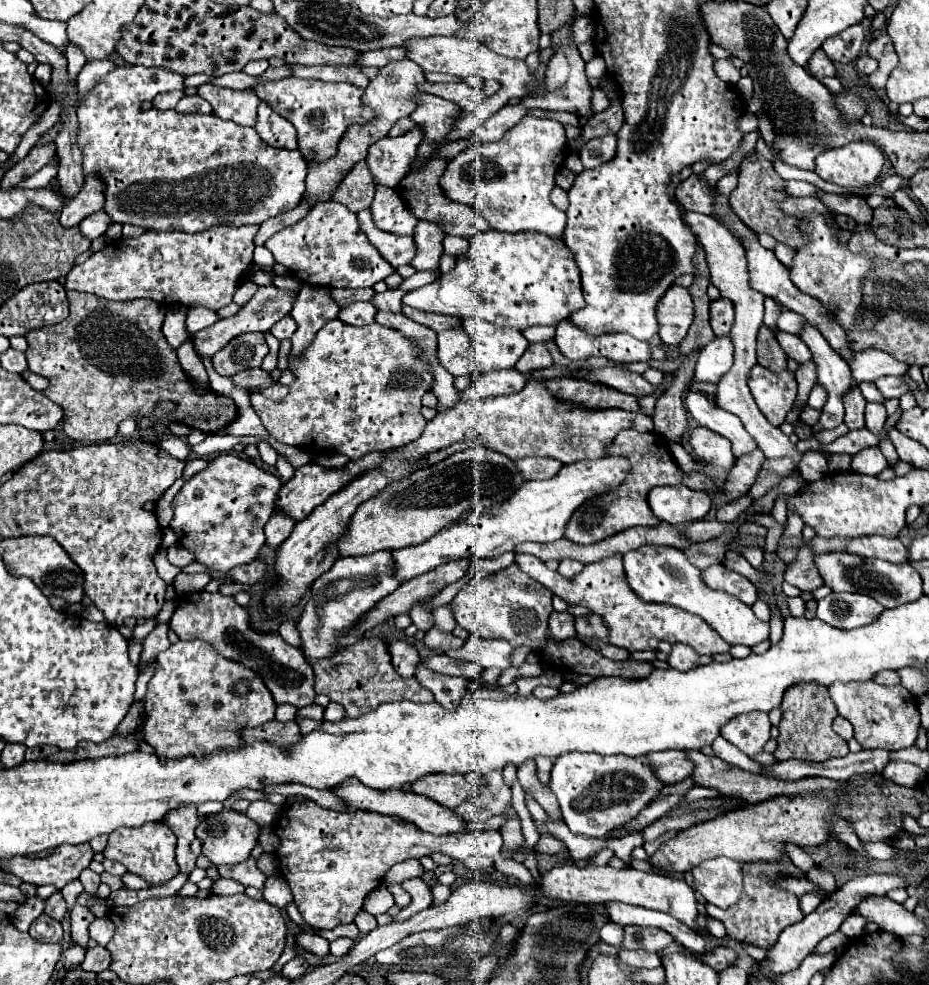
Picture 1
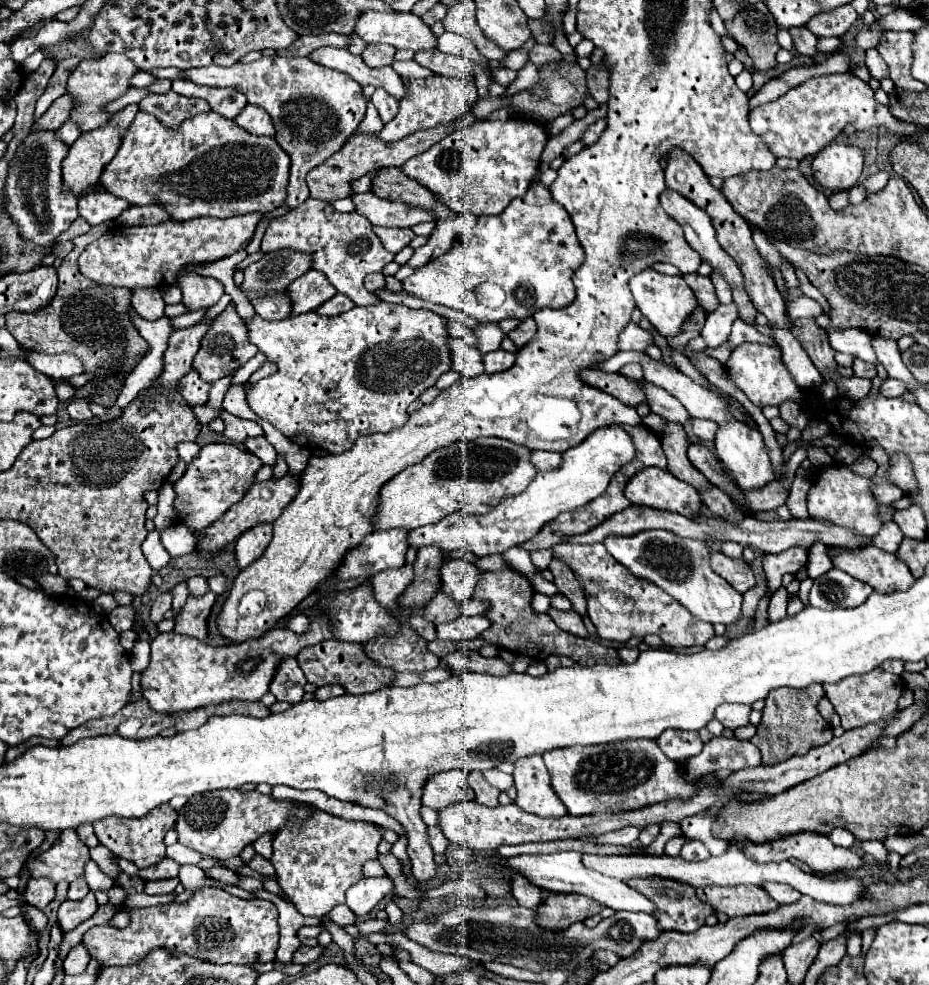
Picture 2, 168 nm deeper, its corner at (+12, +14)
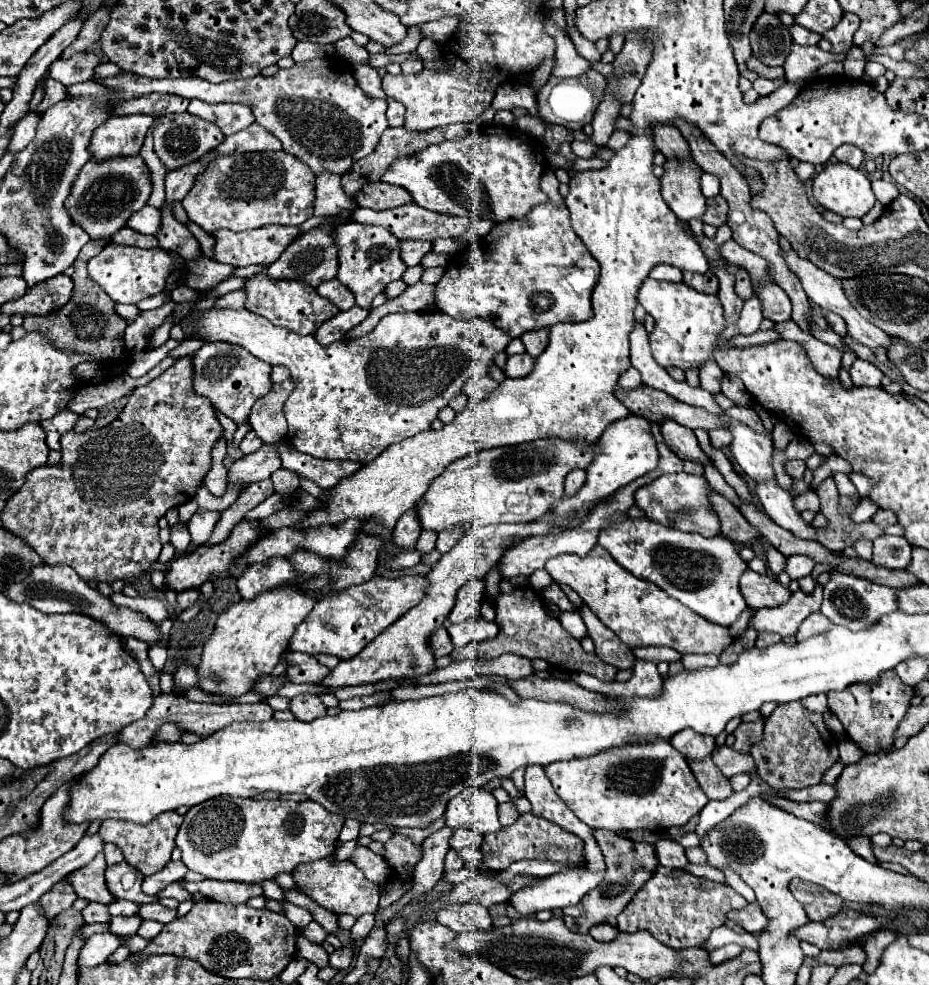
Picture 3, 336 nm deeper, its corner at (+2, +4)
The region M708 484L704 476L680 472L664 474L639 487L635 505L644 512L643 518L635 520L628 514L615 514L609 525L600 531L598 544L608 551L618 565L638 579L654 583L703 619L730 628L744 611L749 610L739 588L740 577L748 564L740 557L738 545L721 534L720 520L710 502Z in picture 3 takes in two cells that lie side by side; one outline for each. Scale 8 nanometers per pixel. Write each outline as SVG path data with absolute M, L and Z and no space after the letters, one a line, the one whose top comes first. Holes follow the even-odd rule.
M683 472L664 474L636 490L635 505L644 512L647 519L664 527L714 537L721 534L721 525L710 502L708 484L704 476Z
M615 514L609 525L600 531L598 544L623 569L638 579L654 583L709 622L730 628L749 610L739 588L740 577L748 564L740 557L738 545L723 534L708 538L664 527L645 516L635 520L628 514Z

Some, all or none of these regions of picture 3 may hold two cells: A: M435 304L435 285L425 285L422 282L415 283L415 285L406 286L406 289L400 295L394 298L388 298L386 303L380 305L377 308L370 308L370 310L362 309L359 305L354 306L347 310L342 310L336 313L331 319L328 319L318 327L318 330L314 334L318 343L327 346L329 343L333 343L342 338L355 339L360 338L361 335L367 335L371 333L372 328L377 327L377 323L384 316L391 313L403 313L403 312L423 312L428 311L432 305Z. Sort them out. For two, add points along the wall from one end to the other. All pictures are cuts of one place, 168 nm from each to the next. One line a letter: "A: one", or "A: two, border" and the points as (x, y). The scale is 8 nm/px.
A: two, border (369, 310), (368, 314), (344, 335), (345, 337)

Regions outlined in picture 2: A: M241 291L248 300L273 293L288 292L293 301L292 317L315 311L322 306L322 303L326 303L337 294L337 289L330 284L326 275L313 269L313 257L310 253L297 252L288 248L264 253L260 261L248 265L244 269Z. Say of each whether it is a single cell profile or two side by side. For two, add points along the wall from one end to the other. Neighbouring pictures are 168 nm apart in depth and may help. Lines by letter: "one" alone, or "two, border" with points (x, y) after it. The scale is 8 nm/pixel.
A: two, border (312, 269), (310, 268), (298, 276), (286, 288), (287, 291)

